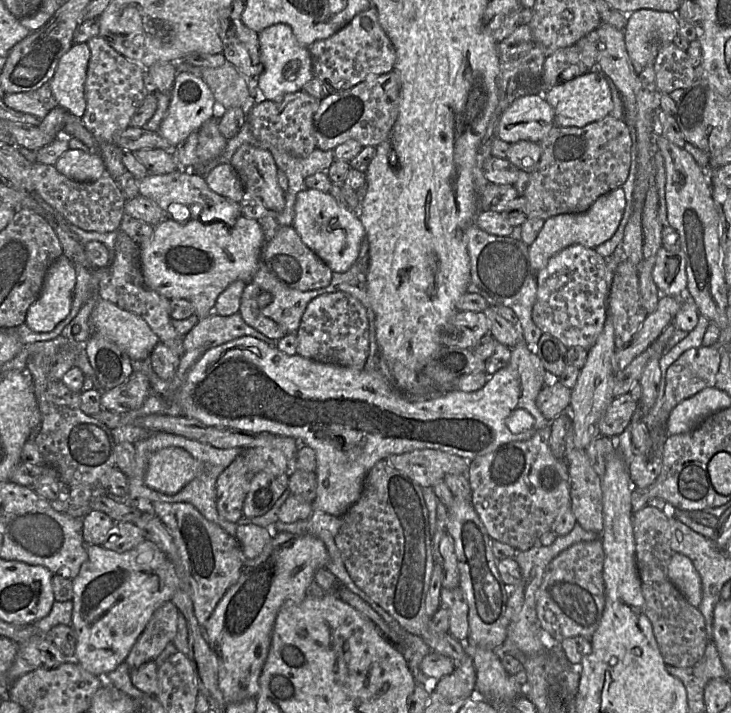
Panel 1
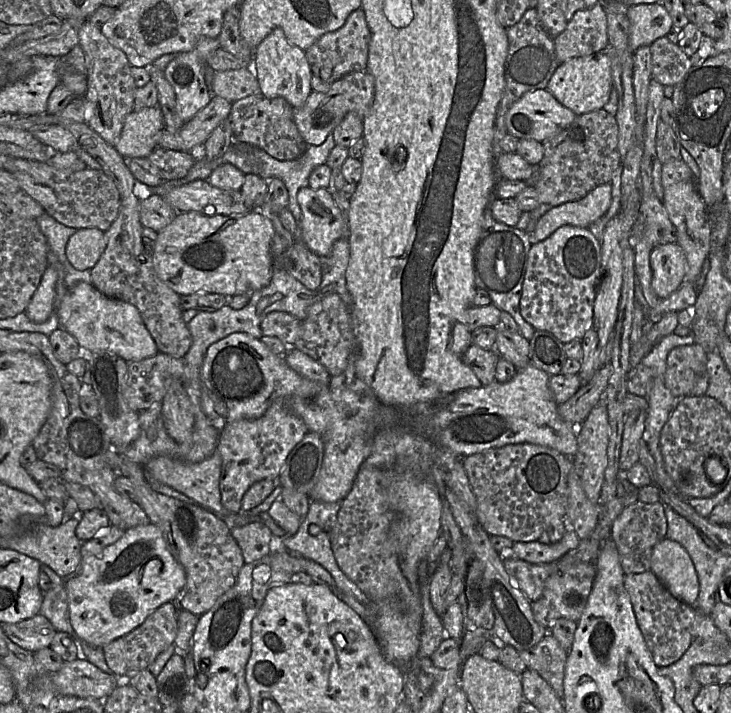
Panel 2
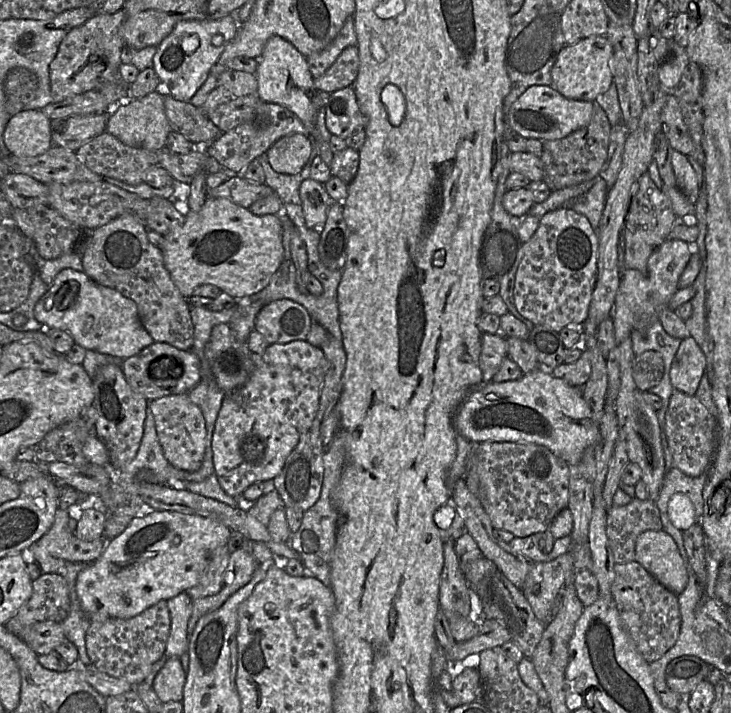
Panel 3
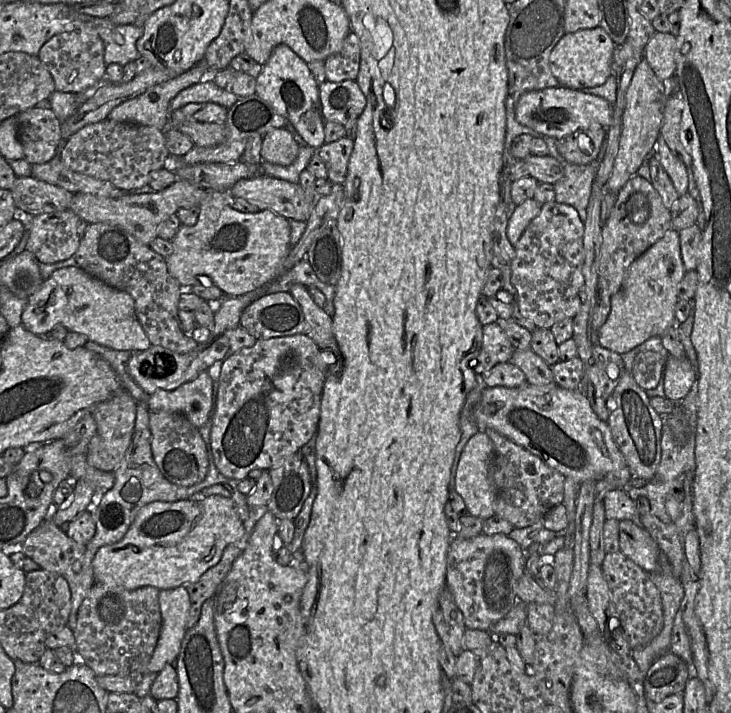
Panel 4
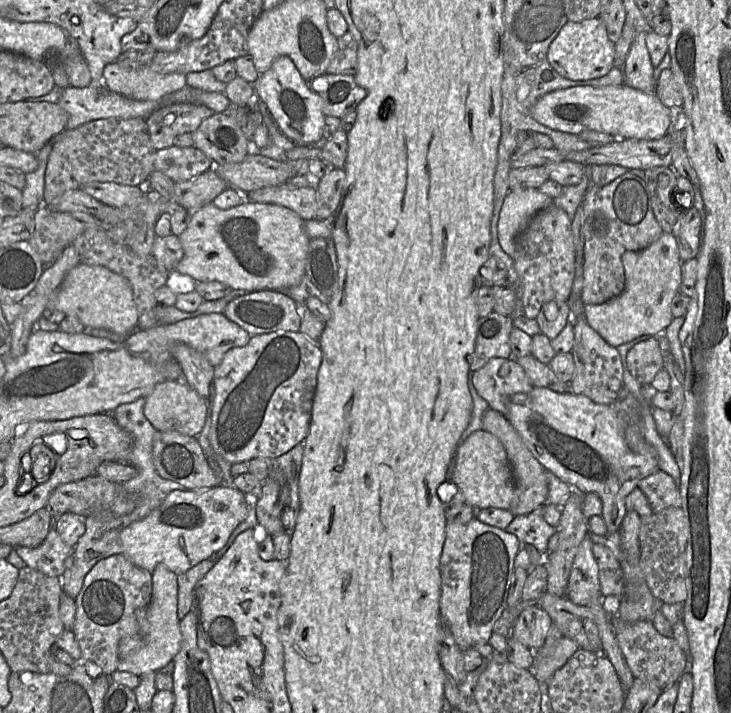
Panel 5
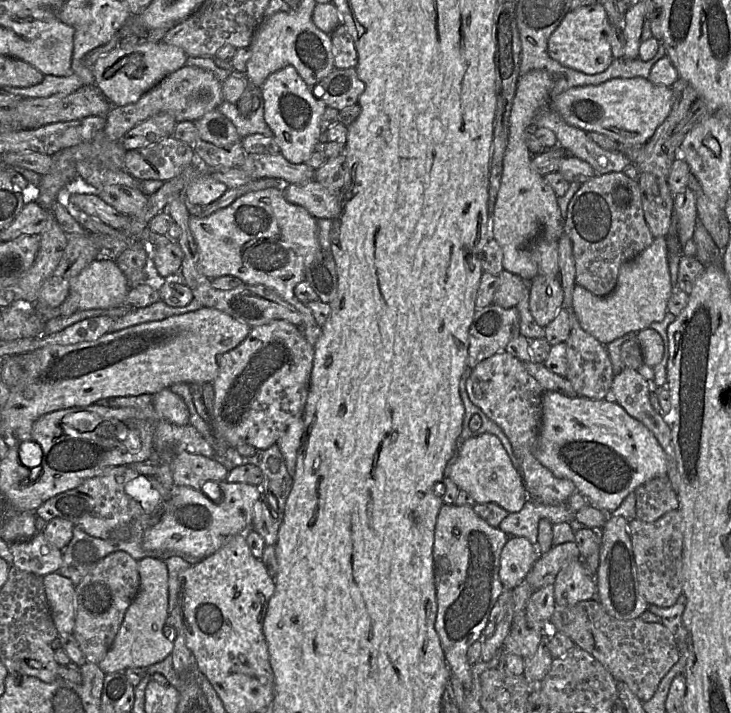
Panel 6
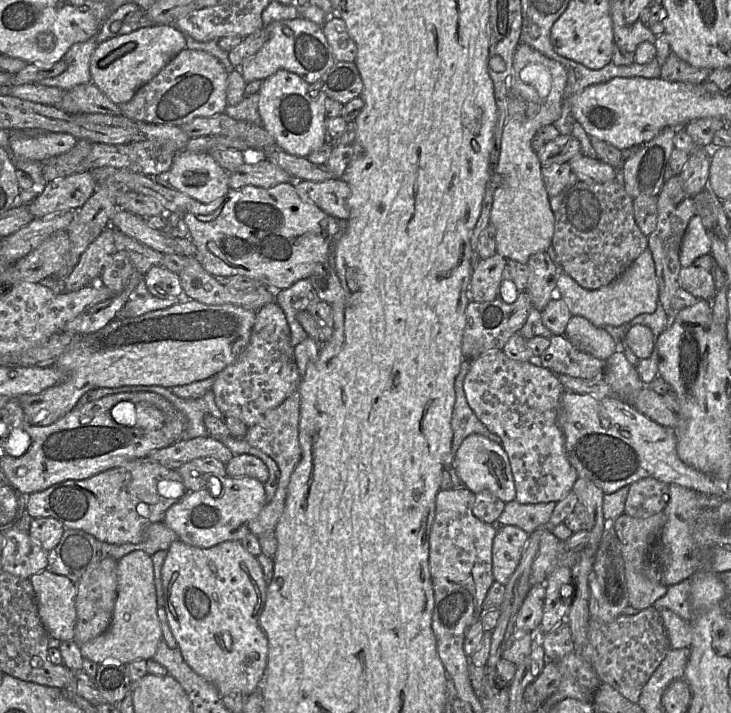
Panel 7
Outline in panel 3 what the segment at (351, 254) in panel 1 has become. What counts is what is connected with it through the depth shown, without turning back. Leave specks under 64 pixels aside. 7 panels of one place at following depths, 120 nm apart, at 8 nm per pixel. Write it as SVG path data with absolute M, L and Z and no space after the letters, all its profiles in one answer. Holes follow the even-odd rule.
M311 177L301 183L299 193L306 225L321 233L328 210L335 201L328 195L324 185Z

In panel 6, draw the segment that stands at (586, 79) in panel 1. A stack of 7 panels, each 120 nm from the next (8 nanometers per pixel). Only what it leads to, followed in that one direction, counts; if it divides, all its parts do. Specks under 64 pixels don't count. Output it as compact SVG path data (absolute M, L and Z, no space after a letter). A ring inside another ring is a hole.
M600 3L569 11L548 39L549 56L562 66L594 75L605 71L613 61L610 27L605 8Z

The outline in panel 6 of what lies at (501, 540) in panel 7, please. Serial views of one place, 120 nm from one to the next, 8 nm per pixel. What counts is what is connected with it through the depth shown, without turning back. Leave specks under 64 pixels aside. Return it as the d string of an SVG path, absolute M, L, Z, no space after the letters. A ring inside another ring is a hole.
M510 536L500 556L499 577L504 590L512 590L524 581L538 556L536 546L526 538Z

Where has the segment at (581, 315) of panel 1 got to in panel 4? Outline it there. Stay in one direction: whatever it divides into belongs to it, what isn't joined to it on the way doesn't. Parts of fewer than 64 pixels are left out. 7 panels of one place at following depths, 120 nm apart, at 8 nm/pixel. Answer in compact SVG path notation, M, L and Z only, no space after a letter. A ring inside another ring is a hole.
M554 202L541 205L538 215L529 223L514 246L511 281L517 294L521 316L532 322L537 328L550 329L555 323L566 318L573 319L582 299L584 276L582 265L584 223L578 212L571 206Z

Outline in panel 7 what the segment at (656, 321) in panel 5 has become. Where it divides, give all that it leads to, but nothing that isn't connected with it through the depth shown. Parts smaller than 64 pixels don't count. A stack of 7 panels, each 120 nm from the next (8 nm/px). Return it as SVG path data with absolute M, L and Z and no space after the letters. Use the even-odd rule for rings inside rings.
M648 248L620 277L605 287L597 290L585 289L562 272L557 278L556 291L570 309L572 316L581 316L602 328L606 325L621 326L640 314L653 313L659 304L655 264Z

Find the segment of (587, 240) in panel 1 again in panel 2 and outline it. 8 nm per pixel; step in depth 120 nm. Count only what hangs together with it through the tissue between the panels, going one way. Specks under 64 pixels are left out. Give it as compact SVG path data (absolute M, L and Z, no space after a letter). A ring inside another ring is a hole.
M610 183L598 186L580 200L567 202L547 211L529 234L529 242L532 245L543 241L564 225L588 228L607 212L610 204Z

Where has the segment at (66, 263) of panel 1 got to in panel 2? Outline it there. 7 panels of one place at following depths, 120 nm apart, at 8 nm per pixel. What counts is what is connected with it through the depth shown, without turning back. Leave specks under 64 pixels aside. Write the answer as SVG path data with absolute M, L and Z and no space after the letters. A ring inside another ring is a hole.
M48 267L43 274L40 285L28 304L25 312L35 323L43 323L55 312L56 284L58 272L54 267Z

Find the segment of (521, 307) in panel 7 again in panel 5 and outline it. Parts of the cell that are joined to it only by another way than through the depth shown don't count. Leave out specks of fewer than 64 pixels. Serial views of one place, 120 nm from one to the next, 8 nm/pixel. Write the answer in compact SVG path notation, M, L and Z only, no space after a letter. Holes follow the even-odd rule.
M495 311L478 318L475 350L470 363L471 372L480 369L493 358L512 358L510 333L513 328L510 317Z

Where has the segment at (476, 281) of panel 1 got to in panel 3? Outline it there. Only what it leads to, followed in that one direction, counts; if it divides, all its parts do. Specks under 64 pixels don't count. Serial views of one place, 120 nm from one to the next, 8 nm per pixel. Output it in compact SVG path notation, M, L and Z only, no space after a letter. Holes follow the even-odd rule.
M501 200L494 201L491 209L490 223L482 239L479 259L482 279L494 279L499 283L498 295L505 302L508 312L521 321L530 332L535 325L518 313L513 298L515 274L521 259L521 246L523 244L519 239L518 229L523 218L507 213L502 206Z

